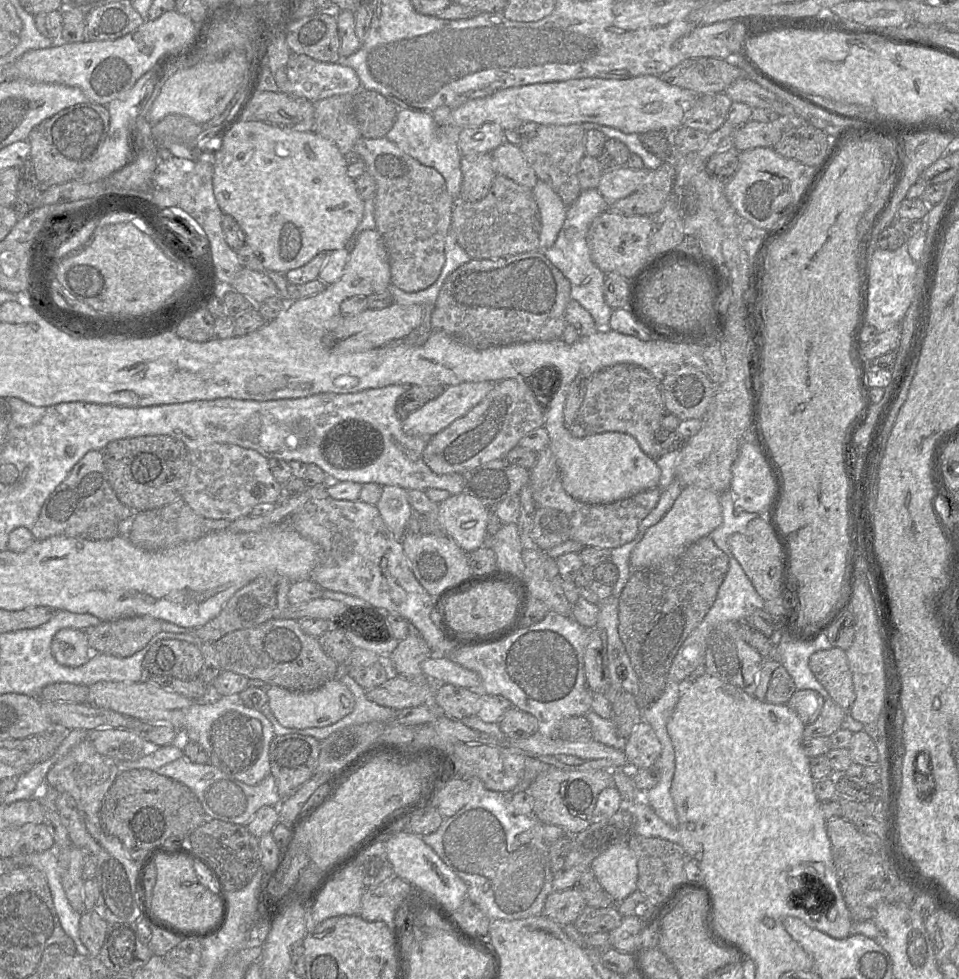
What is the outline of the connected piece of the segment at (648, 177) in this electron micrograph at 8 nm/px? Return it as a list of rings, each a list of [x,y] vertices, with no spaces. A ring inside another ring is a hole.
[[[626,167],[606,172],[602,174],[597,190],[608,203],[613,203],[652,181],[652,172],[646,168],[635,170]]]

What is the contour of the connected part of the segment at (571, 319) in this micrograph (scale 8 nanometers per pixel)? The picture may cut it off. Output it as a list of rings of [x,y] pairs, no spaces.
[[[571,299],[565,311],[565,329],[561,339],[567,344],[577,342],[598,330],[591,314],[580,303]]]

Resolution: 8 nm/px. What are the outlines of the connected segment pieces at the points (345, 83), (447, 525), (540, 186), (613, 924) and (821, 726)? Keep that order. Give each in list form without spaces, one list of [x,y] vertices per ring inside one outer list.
[[[291,53],[286,73],[292,85],[292,95],[311,102],[335,95],[353,95],[361,87],[353,68],[338,62],[317,61],[303,54]]]
[[[462,492],[439,503],[437,521],[446,535],[470,553],[484,544],[491,509]]]
[[[539,179],[532,192],[540,212],[539,250],[546,251],[554,245],[565,221],[568,207],[548,184]]]
[[[587,906],[573,923],[581,934],[609,933],[617,928],[622,916],[616,906],[607,908],[594,908]]]
[[[830,695],[827,697],[824,698],[822,711],[815,722],[804,727],[804,739],[830,737],[842,727],[846,711],[836,704]]]

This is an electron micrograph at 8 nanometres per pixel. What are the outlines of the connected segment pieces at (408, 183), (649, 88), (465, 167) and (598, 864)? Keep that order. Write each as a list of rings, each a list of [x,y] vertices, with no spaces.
[[[385,137],[360,138],[354,144],[352,152],[363,158],[366,172],[373,177],[376,184],[374,218],[376,231],[388,253],[391,285],[410,293],[427,289],[436,282],[444,266],[444,243],[451,227],[452,212],[456,203],[448,193],[443,177],[436,170],[421,165],[403,153]]]
[[[657,76],[627,79],[581,78],[538,83],[500,90],[493,95],[466,102],[451,113],[451,126],[458,130],[497,124],[504,131],[534,122],[539,125],[596,123],[625,134],[648,131],[674,132],[682,126],[685,114],[698,94],[672,86]]]
[[[491,154],[462,157],[460,167],[462,184],[458,200],[469,203],[482,200],[497,176]]]
[[[628,842],[609,847],[593,860],[590,870],[616,903],[637,890],[637,859]]]

